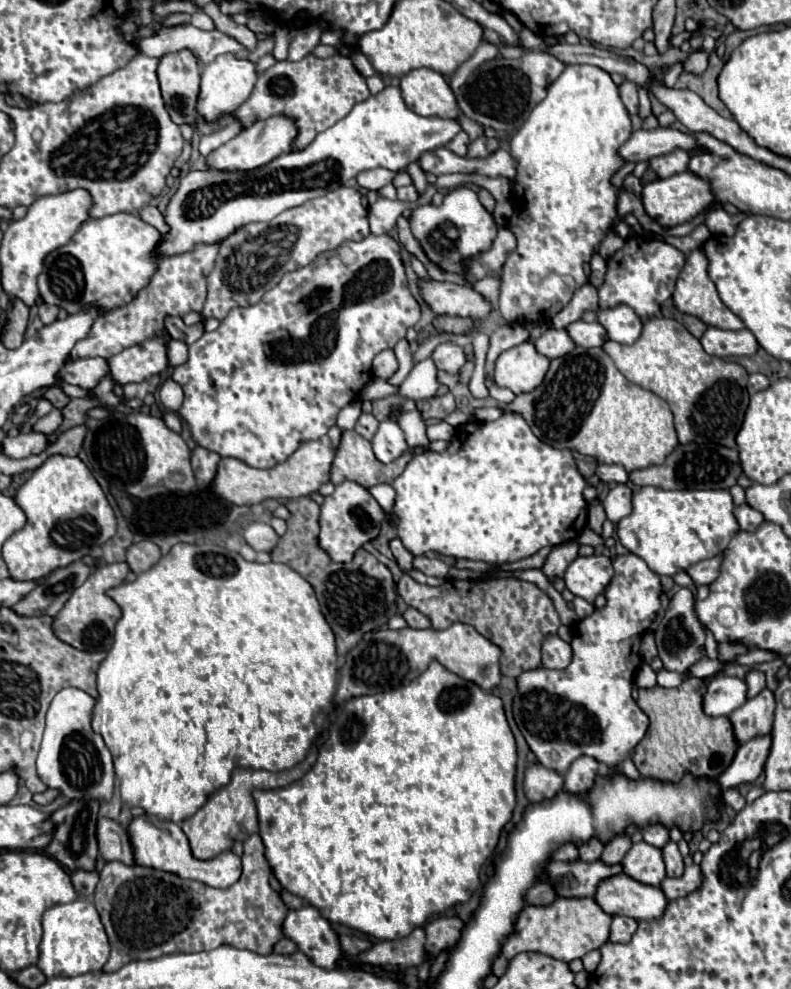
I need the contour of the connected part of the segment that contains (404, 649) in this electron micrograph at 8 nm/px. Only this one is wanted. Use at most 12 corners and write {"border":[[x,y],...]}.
{"border":[[413,607],[345,655],[335,707],[407,685],[439,661],[481,689],[501,651],[471,625]]}

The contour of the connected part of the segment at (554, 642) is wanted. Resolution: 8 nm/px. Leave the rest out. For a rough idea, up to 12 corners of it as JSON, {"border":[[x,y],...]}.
{"border":[[559,635],[541,647],[543,667],[565,669],[571,647]]}

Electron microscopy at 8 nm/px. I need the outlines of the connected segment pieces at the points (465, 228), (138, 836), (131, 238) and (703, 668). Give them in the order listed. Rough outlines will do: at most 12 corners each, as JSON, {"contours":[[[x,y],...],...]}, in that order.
{"contours":[[[469,187],[419,205],[411,231],[425,255],[459,271],[497,235]],[[155,815],[127,827],[137,865],[229,887],[241,859],[191,855],[177,823]],[[133,213],[87,219],[45,257],[41,299],[67,313],[129,303],[161,233]],[[707,659],[689,667],[689,677],[707,679],[717,675],[727,661]]]}

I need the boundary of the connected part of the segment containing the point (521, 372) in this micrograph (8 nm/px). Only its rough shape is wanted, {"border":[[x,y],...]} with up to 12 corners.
{"border":[[531,341],[503,351],[493,383],[513,393],[533,391],[549,359]]}

